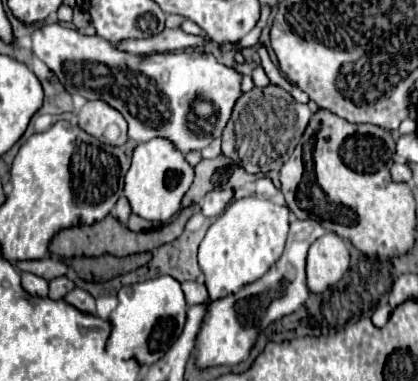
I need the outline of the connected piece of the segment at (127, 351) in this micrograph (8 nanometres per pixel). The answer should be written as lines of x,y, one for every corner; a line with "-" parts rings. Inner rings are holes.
162,275
144,283
126,285
118,291
118,307
110,315
112,335
108,339
108,353
116,357
136,357
142,365
156,363
166,349
180,337
186,323
186,297
180,281
170,275

